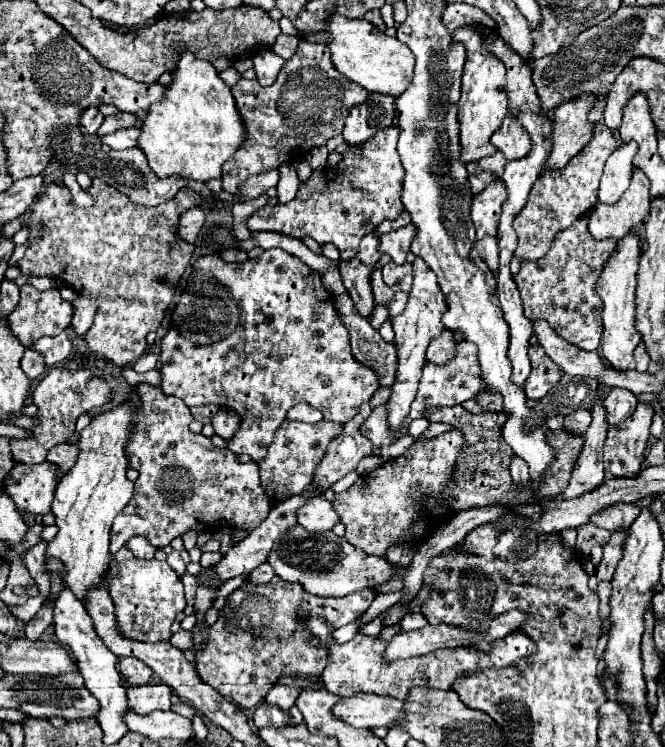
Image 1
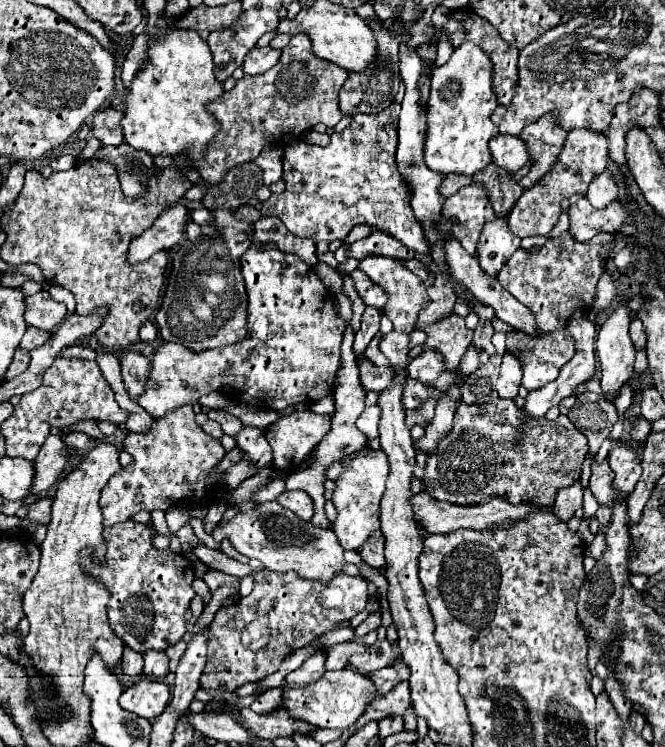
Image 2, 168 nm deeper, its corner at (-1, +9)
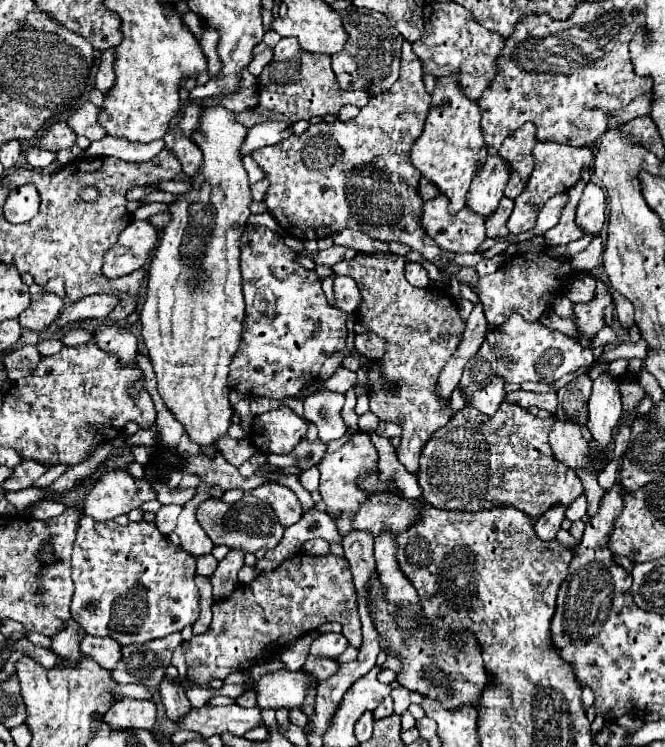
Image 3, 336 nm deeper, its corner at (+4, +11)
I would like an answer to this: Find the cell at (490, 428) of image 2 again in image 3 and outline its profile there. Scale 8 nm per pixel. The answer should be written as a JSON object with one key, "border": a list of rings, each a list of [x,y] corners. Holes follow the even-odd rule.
{"border":[[[502,402],[494,416],[464,406],[450,418],[450,424],[438,428],[426,442],[420,456],[418,484],[422,498],[440,510],[484,510],[496,506],[514,506],[540,518],[552,504],[572,504],[584,490],[578,474],[556,460],[548,434],[554,418],[538,418],[528,410]]]}

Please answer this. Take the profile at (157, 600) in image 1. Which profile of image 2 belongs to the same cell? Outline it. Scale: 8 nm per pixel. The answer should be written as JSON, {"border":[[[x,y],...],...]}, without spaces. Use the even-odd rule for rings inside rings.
{"border":[[[123,522],[111,528],[105,528],[103,536],[107,538],[107,562],[91,570],[107,590],[111,590],[111,602],[107,602],[107,616],[111,630],[121,638],[125,646],[135,652],[147,650],[165,650],[181,640],[187,632],[185,628],[185,610],[195,598],[193,582],[193,564],[187,562],[181,554],[167,550],[157,550],[153,538],[157,530],[151,524]]]}

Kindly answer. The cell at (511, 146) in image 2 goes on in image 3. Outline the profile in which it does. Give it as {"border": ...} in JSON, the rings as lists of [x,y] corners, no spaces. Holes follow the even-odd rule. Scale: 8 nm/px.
{"border":[[[490,154],[486,162],[480,164],[478,174],[474,176],[474,184],[470,186],[468,206],[488,216],[498,208],[500,198],[504,196],[504,188],[510,180],[510,164],[500,154]]]}

